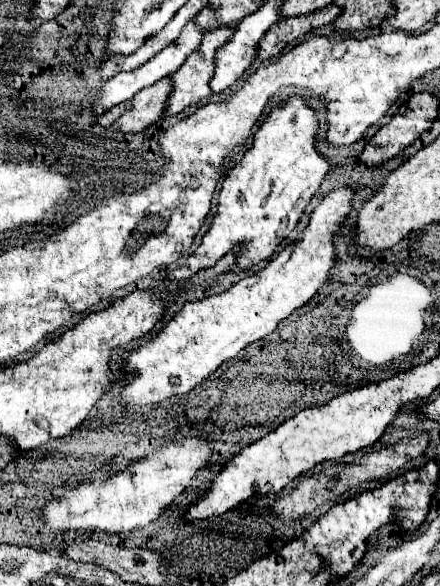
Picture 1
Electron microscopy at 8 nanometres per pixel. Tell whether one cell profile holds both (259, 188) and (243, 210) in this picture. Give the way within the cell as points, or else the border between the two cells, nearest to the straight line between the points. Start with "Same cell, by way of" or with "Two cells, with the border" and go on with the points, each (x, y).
Same cell, by way of (246, 210)

